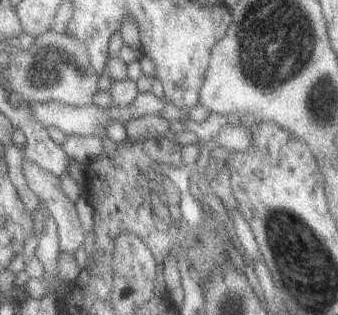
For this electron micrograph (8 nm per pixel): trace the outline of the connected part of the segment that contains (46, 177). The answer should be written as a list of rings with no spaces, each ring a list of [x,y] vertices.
[[[28,160],[22,161],[21,172],[26,187],[36,195],[42,209],[55,223],[59,252],[74,254],[81,247],[84,235],[73,202],[59,186],[59,177]]]

